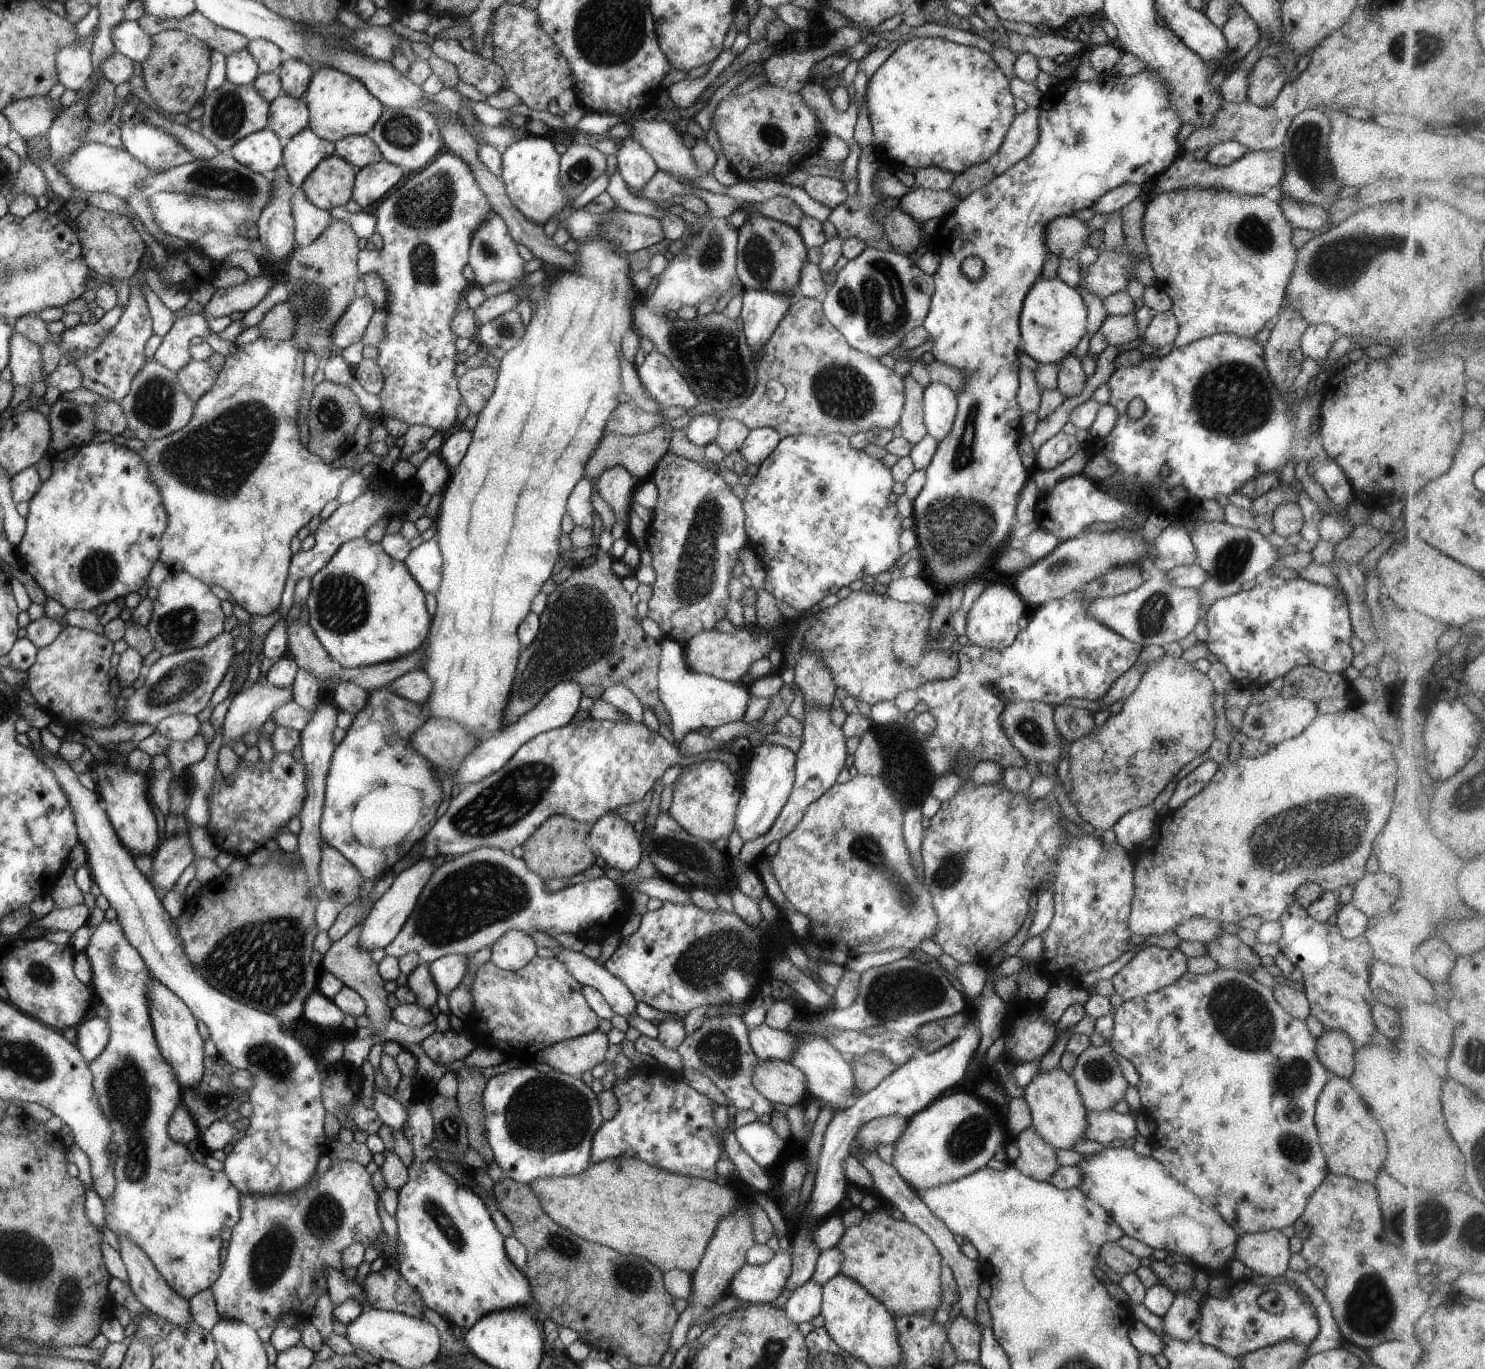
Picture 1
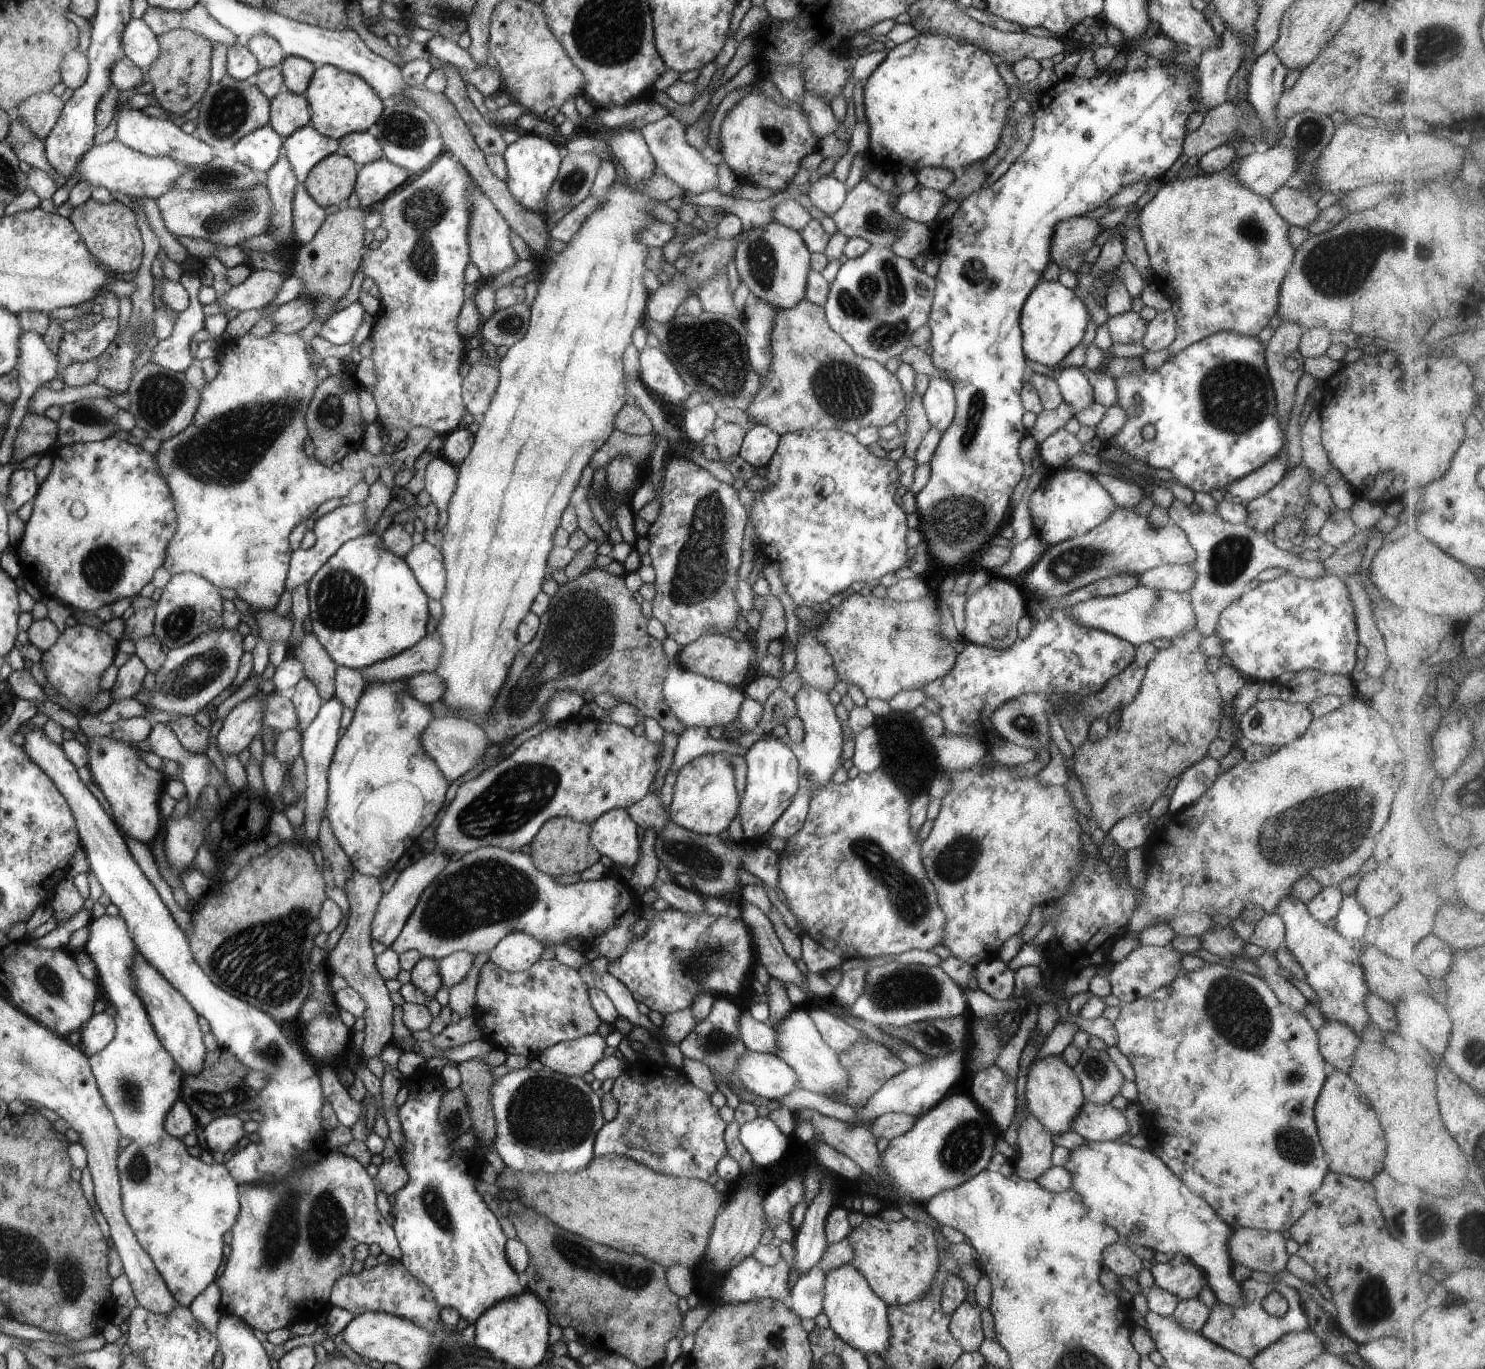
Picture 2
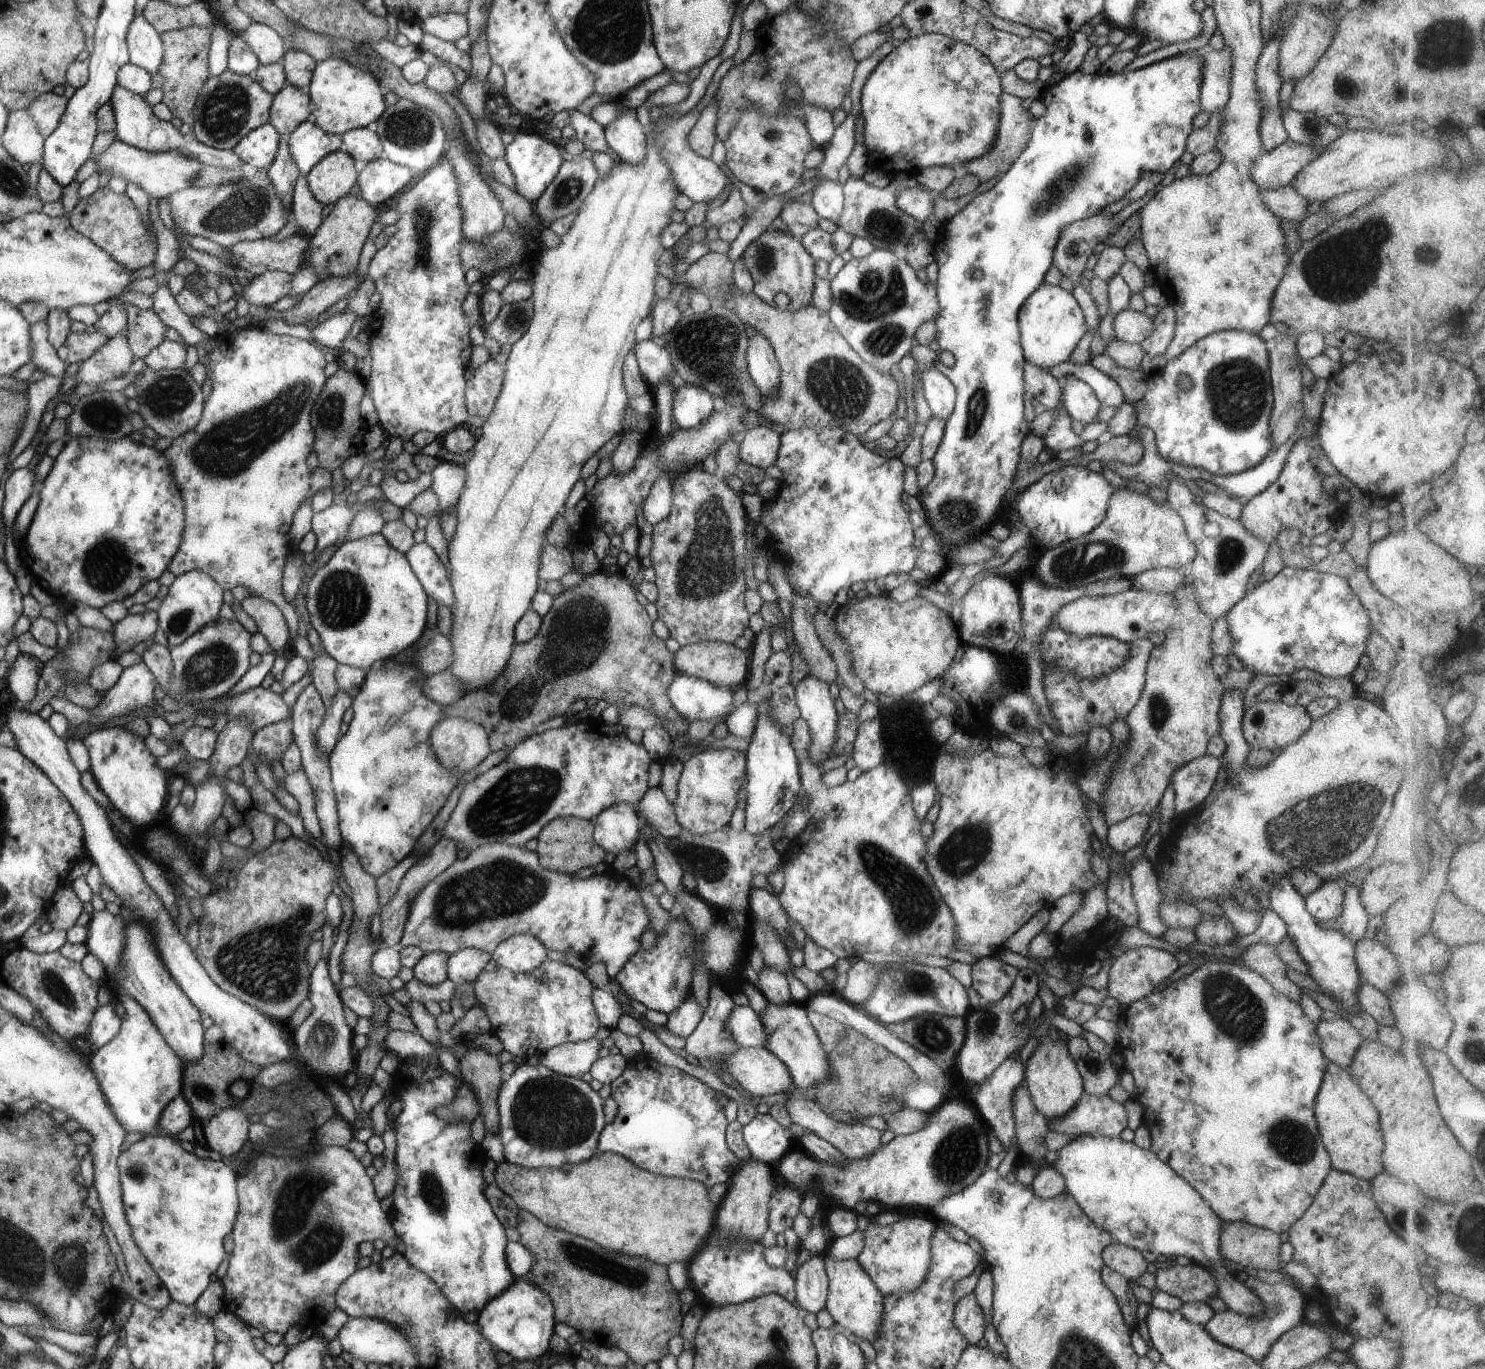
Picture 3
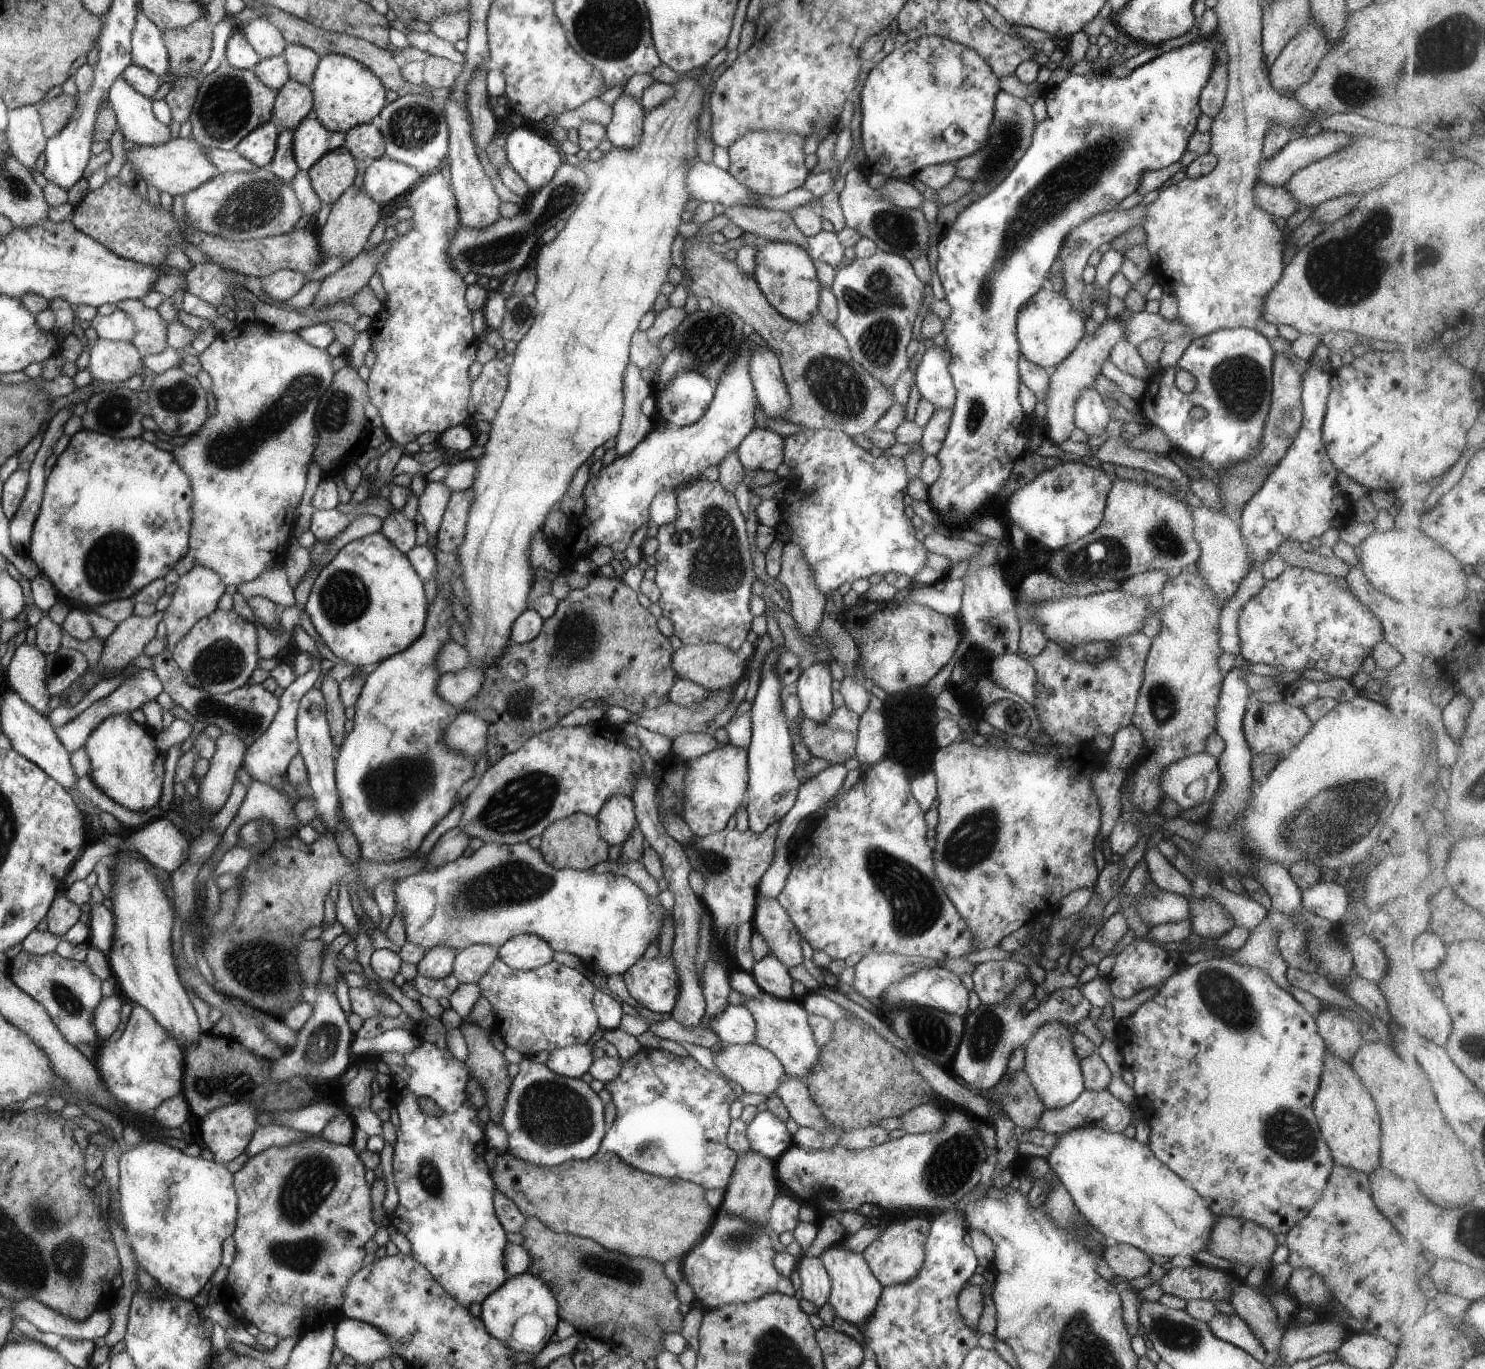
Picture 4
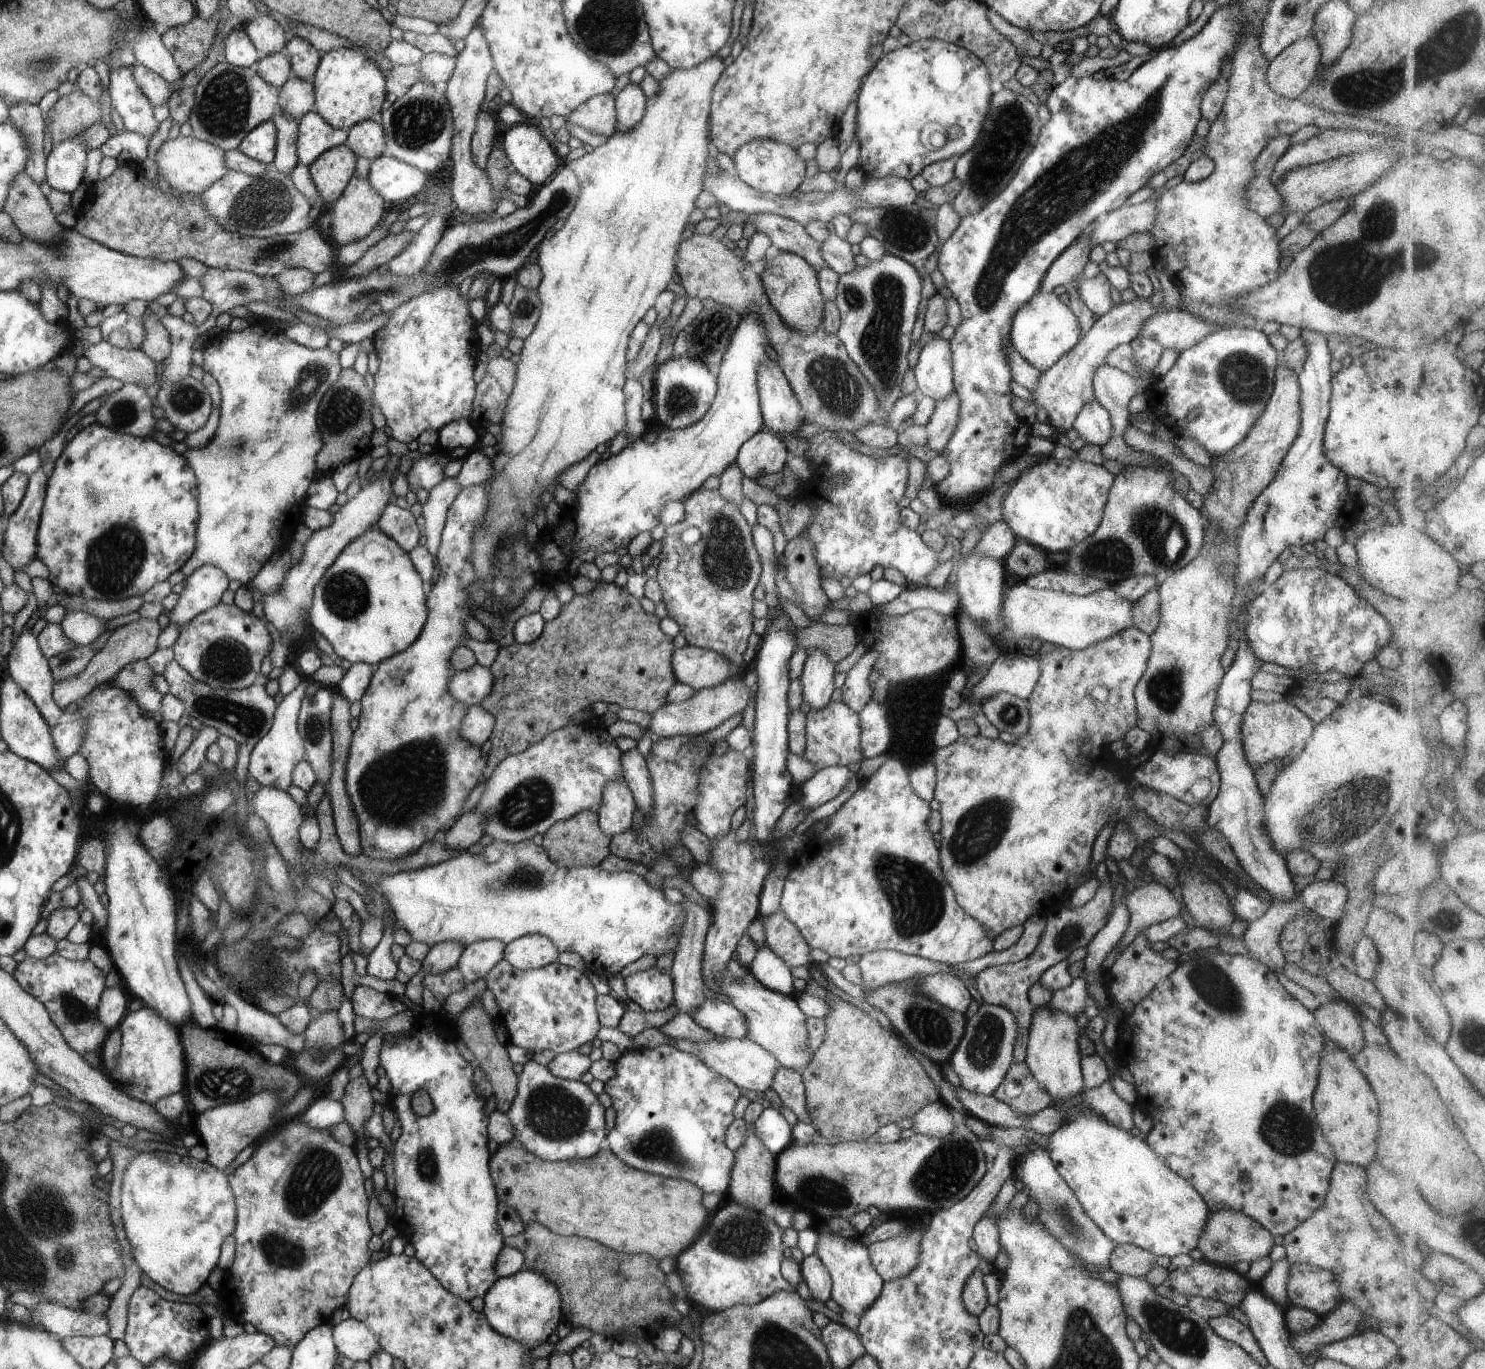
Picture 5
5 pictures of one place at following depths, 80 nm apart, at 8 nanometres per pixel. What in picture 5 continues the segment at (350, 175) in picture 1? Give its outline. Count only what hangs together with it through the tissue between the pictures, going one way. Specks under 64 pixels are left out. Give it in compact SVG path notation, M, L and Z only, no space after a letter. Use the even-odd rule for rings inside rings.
M346 143L331 148L309 164L309 171L323 202L333 204L344 194L356 170L356 155Z

